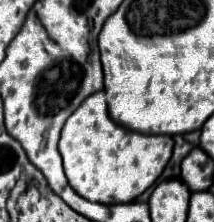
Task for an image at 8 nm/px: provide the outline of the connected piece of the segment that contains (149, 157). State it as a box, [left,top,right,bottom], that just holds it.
[60,91,174,205]

